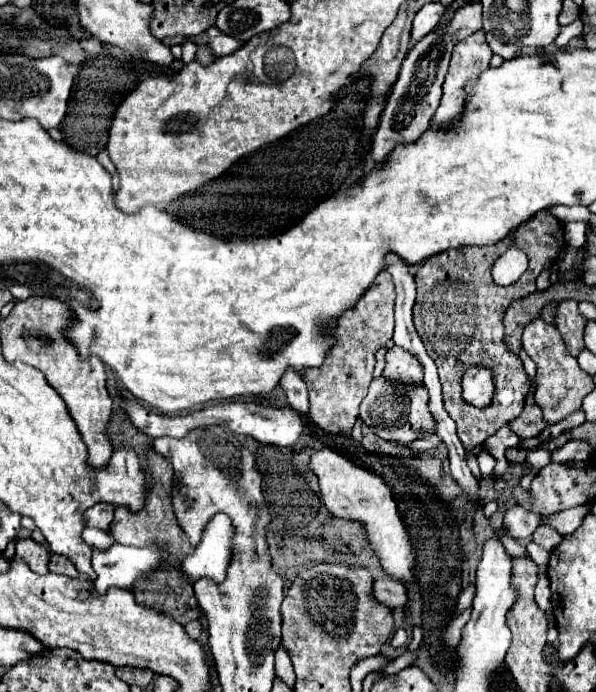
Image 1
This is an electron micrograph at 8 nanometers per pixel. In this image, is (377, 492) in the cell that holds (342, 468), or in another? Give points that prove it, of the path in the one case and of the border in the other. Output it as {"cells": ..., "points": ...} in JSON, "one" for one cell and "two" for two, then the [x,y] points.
{"cells":"one","points":[[360,477]]}

